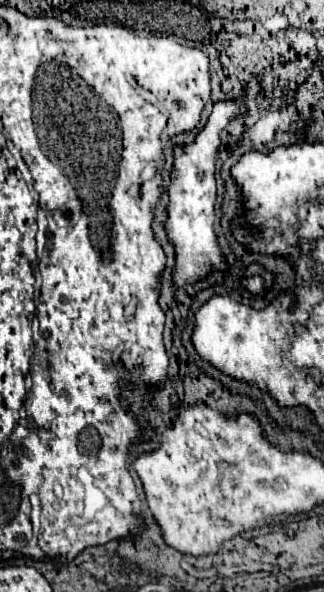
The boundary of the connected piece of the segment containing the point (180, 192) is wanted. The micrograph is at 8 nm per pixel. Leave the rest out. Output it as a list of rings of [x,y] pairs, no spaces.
[[[226,100],[214,102],[212,116],[206,128],[196,136],[196,142],[186,148],[174,150],[174,172],[172,172],[172,186],[168,188],[170,206],[168,206],[168,236],[176,248],[176,268],[174,268],[174,282],[176,286],[196,282],[204,278],[212,268],[226,270],[224,256],[214,236],[214,202],[216,202],[216,182],[214,182],[214,164],[216,164],[216,150],[220,146],[220,132],[230,122],[232,116],[242,114],[244,108],[240,100]]]

